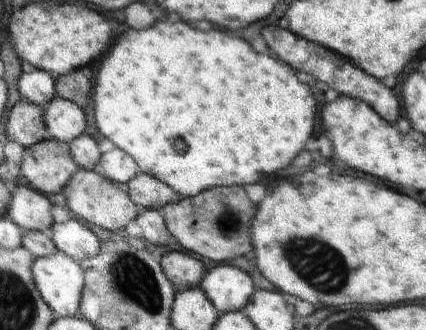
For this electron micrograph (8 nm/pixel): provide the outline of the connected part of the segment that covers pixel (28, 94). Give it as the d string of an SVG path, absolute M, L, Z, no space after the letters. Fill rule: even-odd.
M36 69L30 73L22 73L17 86L22 98L39 104L42 109L48 107L50 99L56 96L54 75L44 70Z

